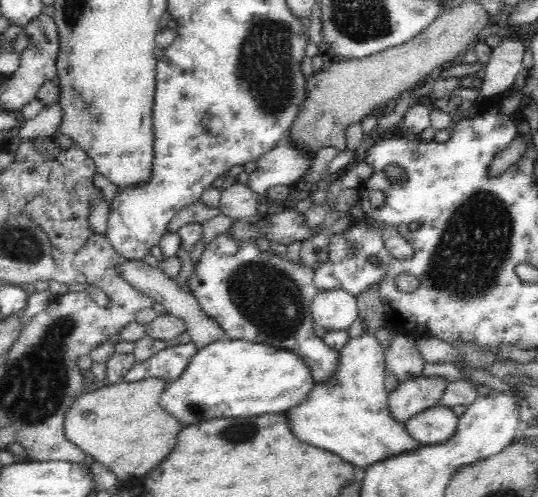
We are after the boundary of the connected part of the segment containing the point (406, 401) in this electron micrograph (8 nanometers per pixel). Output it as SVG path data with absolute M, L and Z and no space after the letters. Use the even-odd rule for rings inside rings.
M423 375L399 383L395 391L387 396L390 415L396 422L404 424L416 414L435 407L446 386L444 377Z

